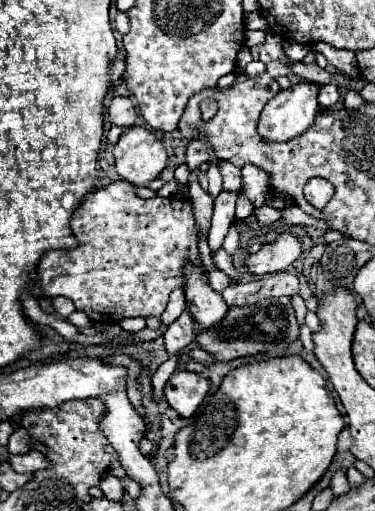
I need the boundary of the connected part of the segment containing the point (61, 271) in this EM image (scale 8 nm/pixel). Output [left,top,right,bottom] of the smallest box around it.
[38,181,202,323]

